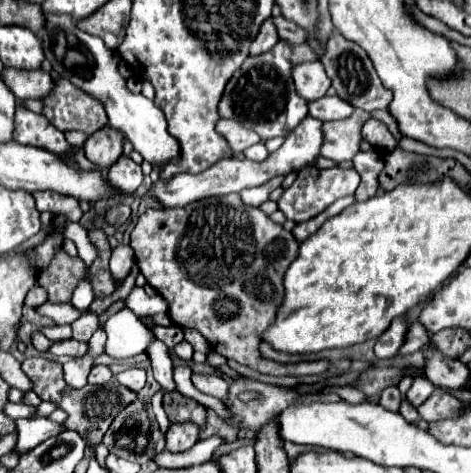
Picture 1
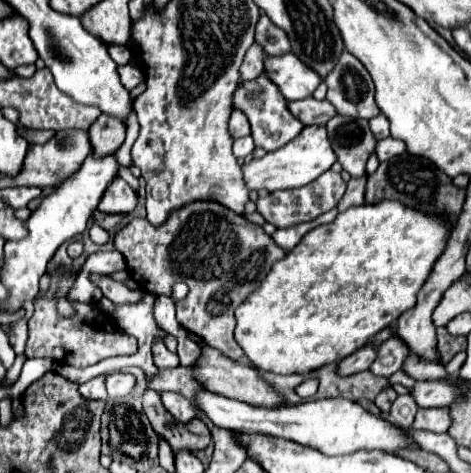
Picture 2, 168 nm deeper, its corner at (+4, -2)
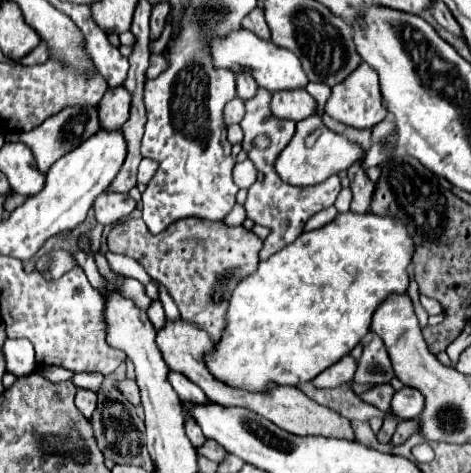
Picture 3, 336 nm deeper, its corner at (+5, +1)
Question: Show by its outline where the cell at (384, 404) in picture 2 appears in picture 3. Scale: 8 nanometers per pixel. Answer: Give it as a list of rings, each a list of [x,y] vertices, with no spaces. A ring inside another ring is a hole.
[[[385,384],[385,386],[377,386],[377,388],[369,388],[367,392],[361,394],[361,400],[379,408],[381,412],[387,412],[389,410],[389,402],[393,398],[395,390],[391,384]]]

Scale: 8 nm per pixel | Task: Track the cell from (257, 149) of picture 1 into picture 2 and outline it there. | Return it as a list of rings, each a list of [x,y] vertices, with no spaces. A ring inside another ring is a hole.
[[[244,137],[244,139],[234,141],[234,155],[236,155],[238,159],[248,157],[252,151],[254,151],[254,141],[252,141],[252,137]]]

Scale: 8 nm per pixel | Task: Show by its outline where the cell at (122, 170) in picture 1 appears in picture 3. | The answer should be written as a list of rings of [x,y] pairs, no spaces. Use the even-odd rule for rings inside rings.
[[[101,194],[95,204],[95,218],[99,224],[115,224],[135,210],[135,200],[129,194]]]

